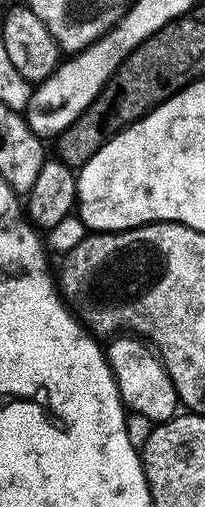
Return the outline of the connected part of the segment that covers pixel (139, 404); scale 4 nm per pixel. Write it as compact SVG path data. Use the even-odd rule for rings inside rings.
M120 333L115 336L112 344L107 344L106 354L108 363L112 366L112 375L116 379L116 384L120 387L120 398L124 400L125 408L129 412L137 411L140 415L152 419L153 424L165 422L177 414L178 400L176 390L172 384L172 379L168 376L168 370L160 362L160 356L143 338L132 333Z

